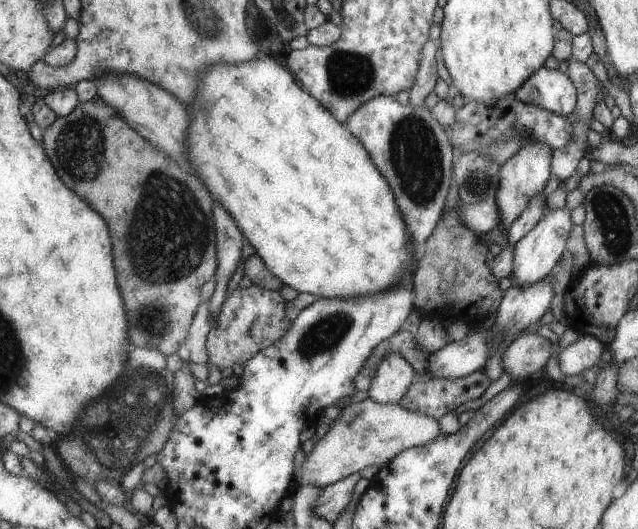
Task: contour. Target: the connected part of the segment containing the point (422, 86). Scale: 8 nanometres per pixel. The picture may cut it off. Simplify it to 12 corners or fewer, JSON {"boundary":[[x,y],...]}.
{"boundary":[[440,40],[423,48],[417,82],[410,89],[410,103],[425,107],[438,78]]}

